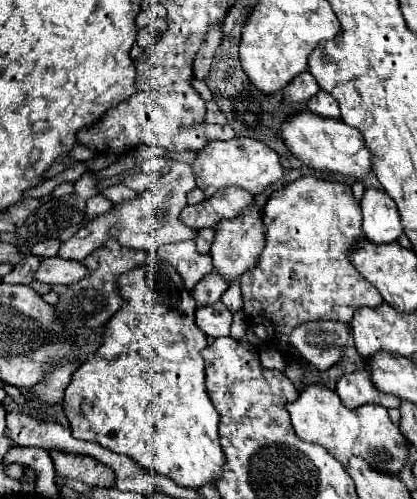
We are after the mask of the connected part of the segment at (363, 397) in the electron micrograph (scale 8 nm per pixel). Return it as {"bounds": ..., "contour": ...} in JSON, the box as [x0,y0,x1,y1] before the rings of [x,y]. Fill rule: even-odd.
{"bounds":[337,370,401,408],"contour":[[[359,370],[353,374],[345,374],[337,382],[337,394],[347,408],[359,408],[363,404],[375,402],[385,408],[399,408],[401,400],[393,394],[383,394],[375,388],[369,370]]]}

